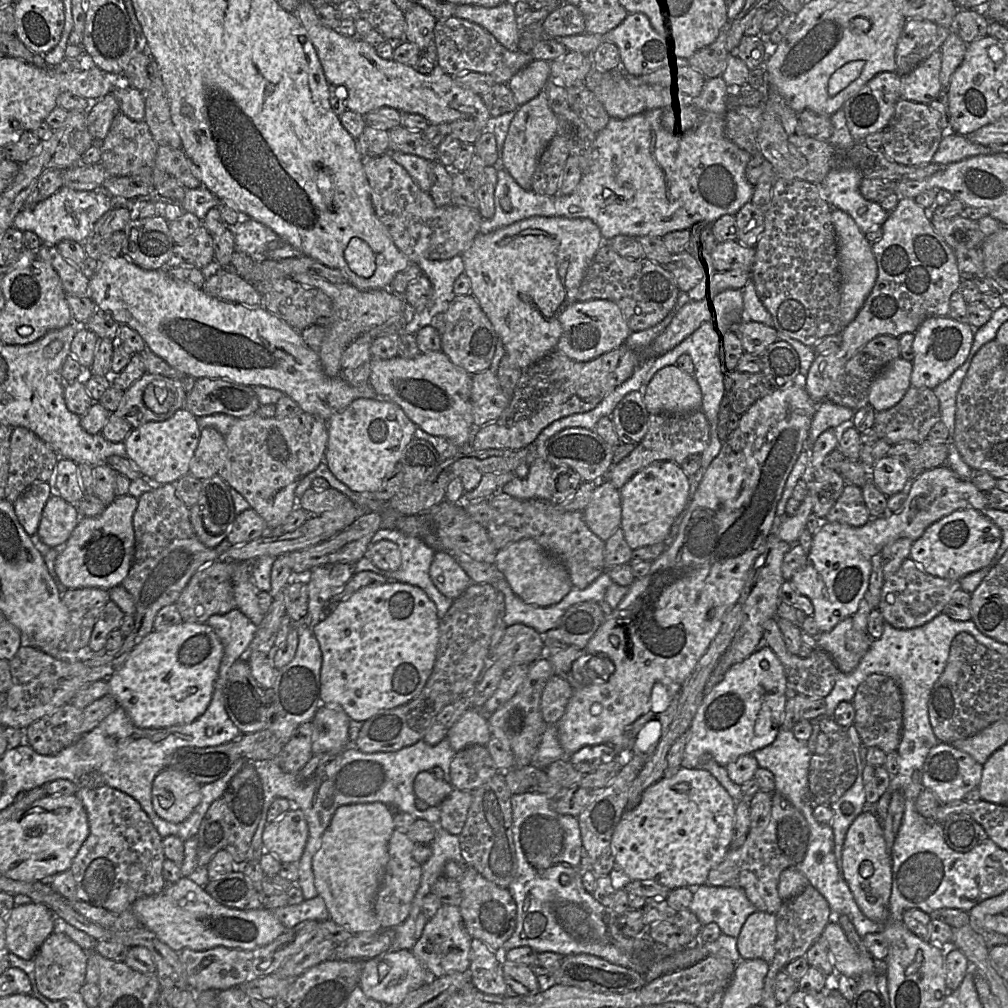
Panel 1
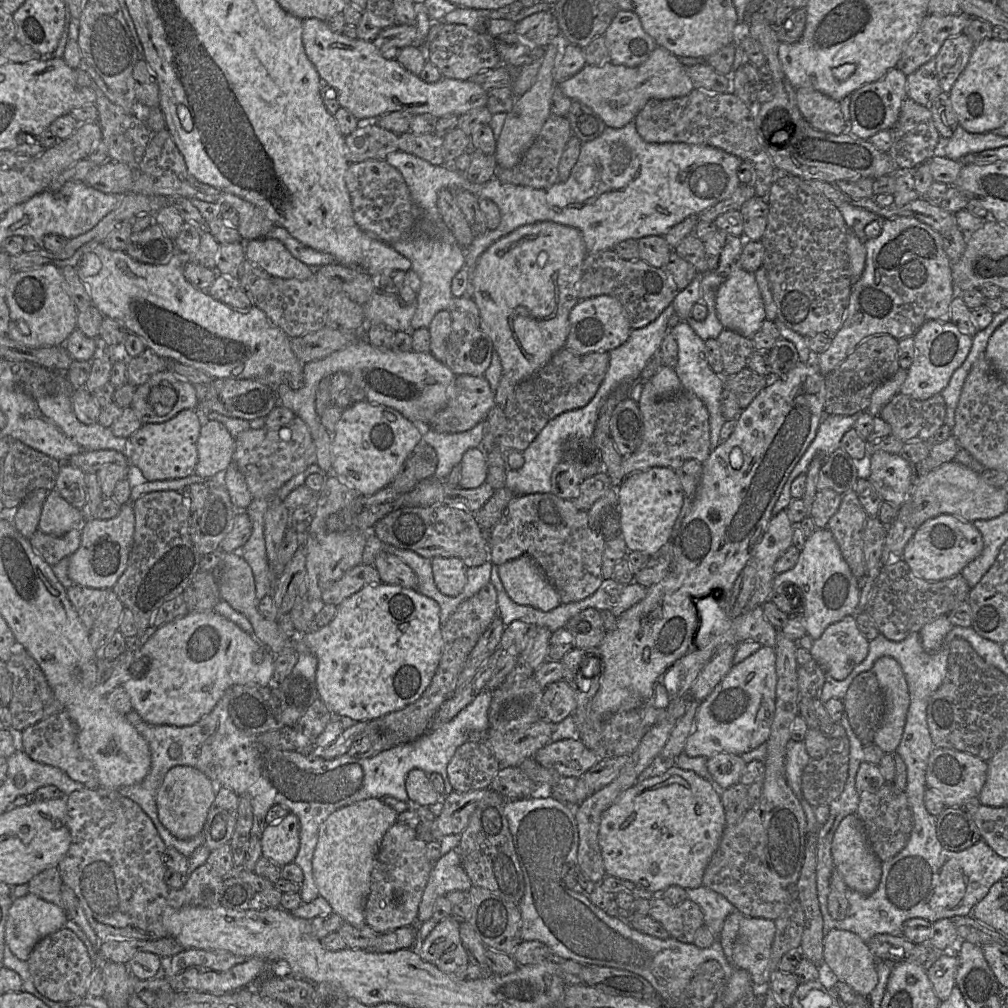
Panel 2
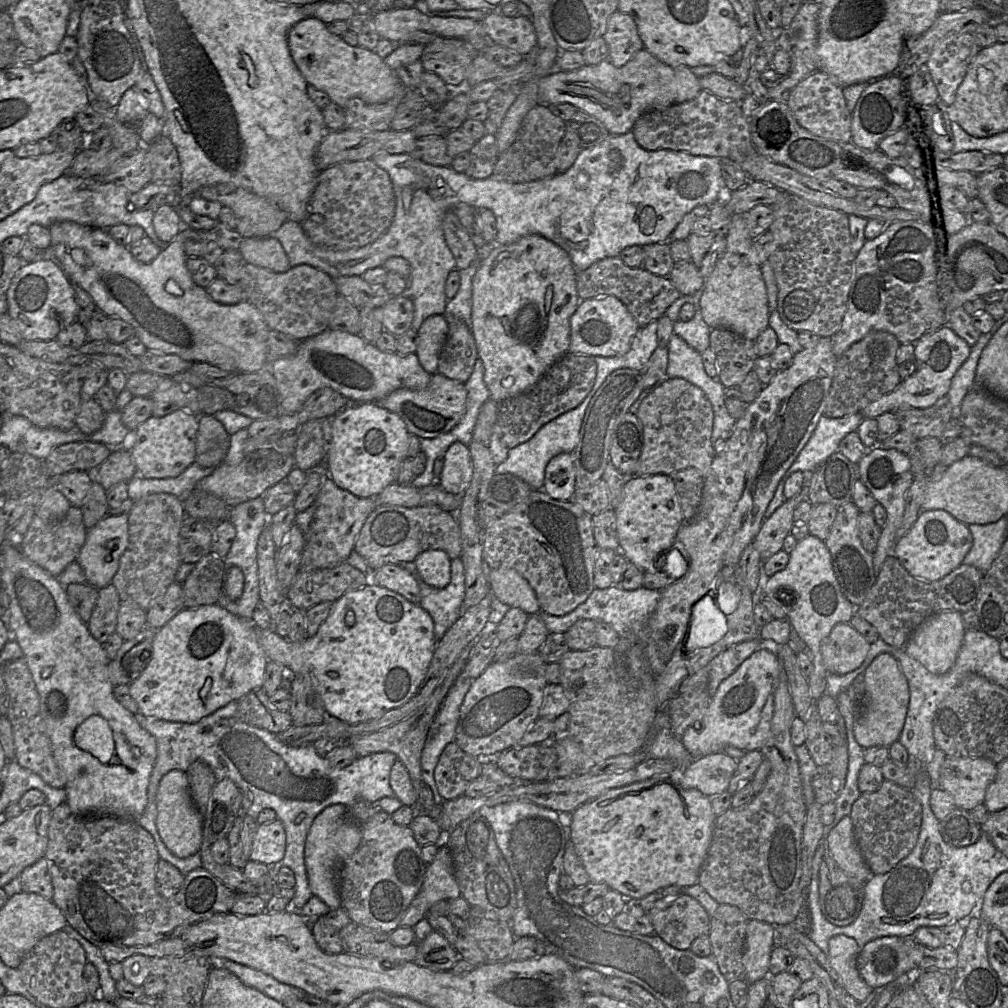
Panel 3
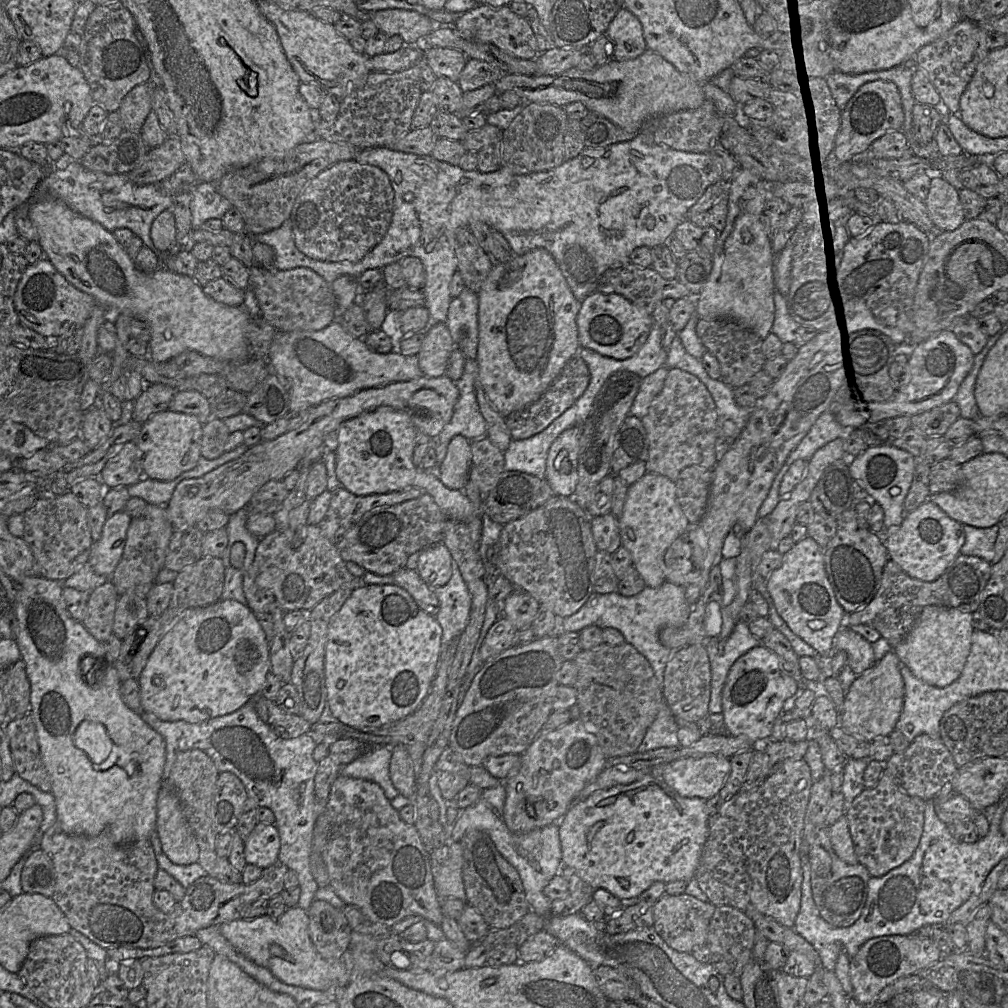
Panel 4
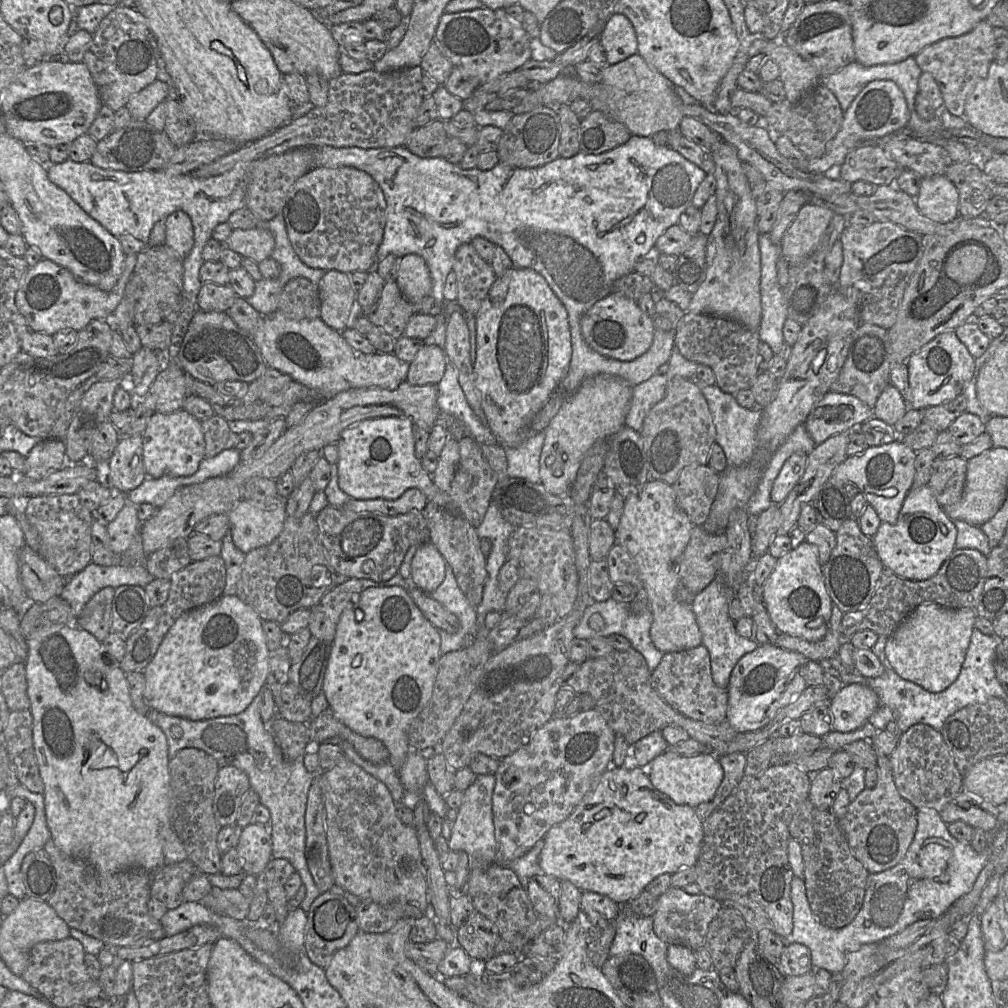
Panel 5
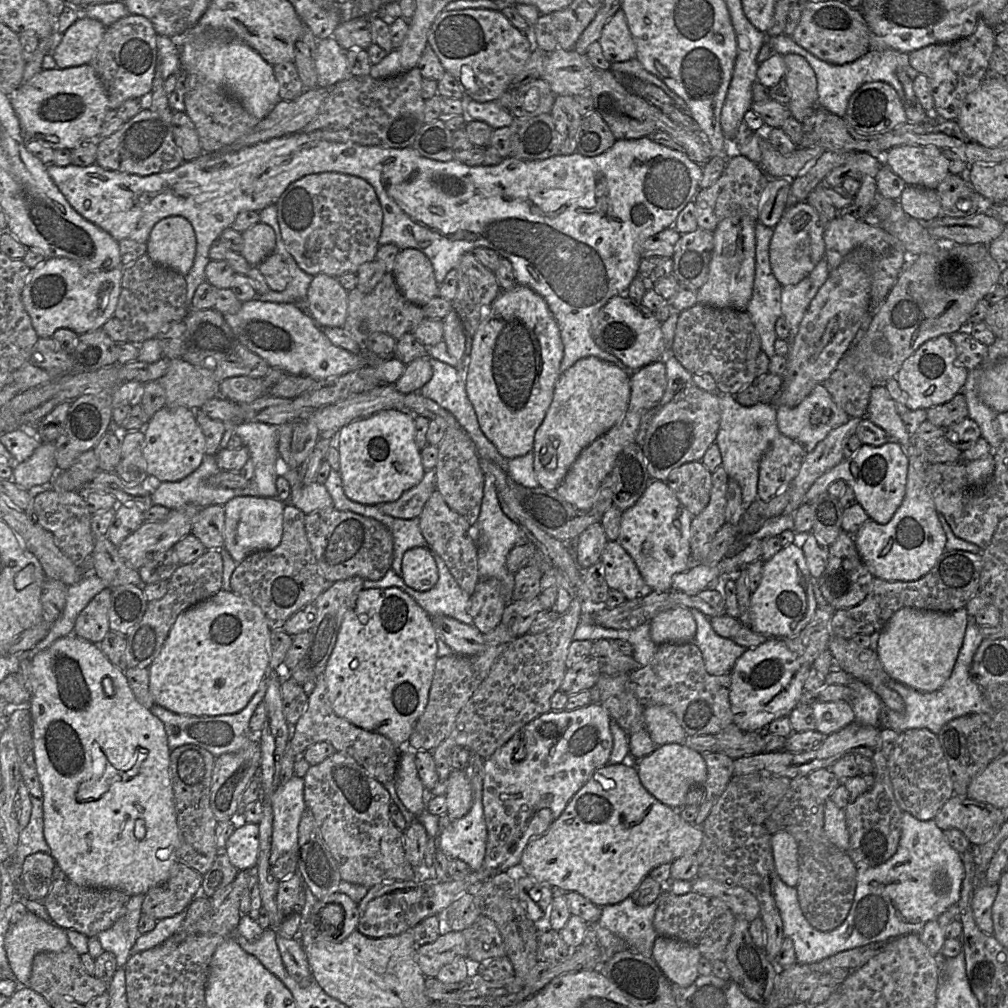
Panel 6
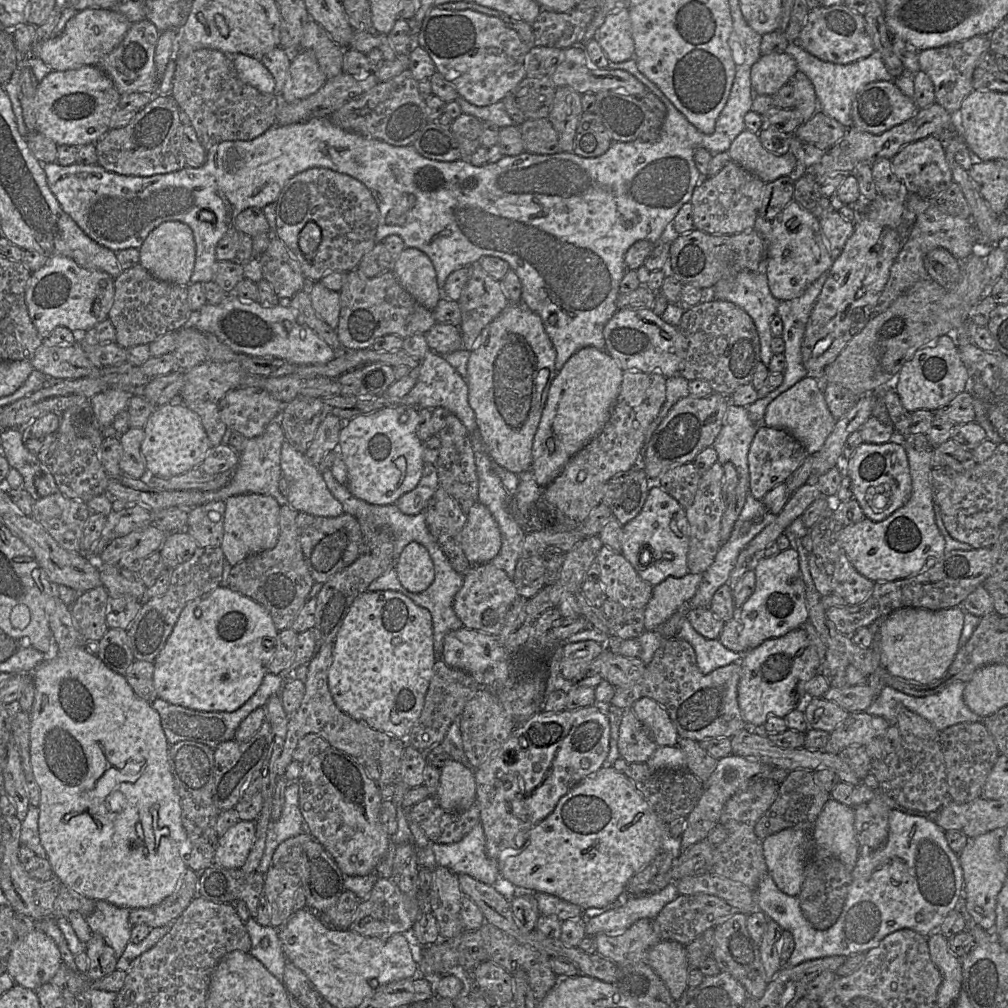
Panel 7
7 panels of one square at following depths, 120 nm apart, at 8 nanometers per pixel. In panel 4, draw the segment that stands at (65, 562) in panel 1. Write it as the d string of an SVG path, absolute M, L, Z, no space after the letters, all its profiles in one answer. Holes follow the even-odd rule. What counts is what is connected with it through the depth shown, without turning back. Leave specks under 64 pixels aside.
M124 511L117 512L106 520L101 538L93 542L88 563L93 570L111 577L120 562L132 517Z

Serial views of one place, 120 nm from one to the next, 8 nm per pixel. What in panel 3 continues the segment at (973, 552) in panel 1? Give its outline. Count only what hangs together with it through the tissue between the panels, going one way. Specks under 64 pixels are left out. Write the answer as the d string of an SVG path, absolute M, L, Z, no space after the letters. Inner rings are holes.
M922 510L910 530L896 540L893 556L913 577L924 582L934 582L962 564L972 544L968 526L950 513L944 510Z

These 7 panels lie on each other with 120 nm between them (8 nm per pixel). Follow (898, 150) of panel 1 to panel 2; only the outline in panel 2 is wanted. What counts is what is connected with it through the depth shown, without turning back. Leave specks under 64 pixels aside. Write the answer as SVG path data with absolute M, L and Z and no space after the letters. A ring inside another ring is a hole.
M909 98L903 102L898 120L889 130L892 144L887 154L899 168L918 167L933 157L940 141L929 107Z

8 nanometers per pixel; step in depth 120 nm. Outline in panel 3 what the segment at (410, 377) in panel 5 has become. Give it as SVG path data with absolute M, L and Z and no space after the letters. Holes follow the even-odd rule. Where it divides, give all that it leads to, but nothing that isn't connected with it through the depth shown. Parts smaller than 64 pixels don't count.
M431 315L426 318L418 330L416 355L423 369L433 375L437 373L439 357L448 335L448 322L443 315Z

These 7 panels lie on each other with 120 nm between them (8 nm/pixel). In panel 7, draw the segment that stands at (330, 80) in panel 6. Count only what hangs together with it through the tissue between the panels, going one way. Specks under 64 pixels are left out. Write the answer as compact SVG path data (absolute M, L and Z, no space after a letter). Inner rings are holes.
M311 50L291 58L284 88L279 94L284 103L293 103L317 92L328 80Z

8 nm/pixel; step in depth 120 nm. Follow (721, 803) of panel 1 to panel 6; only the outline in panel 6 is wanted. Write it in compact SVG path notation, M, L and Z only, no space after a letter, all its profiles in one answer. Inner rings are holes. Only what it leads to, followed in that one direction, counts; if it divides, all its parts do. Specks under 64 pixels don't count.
M608 763L595 770L588 781L570 799L561 815L551 823L543 834L535 837L527 844L522 853L519 867L524 875L531 876L538 882L551 886L556 891L577 892L597 906L604 907L620 903L627 897L631 897L640 882L657 866L665 863L671 864L684 855L696 854L701 847L702 840L702 826L686 822L681 818L677 809L663 804L646 790L640 781L636 763Z

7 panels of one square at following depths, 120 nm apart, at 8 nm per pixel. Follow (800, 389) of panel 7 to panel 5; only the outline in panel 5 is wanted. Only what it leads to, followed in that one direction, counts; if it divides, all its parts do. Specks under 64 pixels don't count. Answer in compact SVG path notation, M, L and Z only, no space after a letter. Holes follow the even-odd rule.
M827 392L809 413L804 424L816 445L829 437L874 417L874 408L853 395Z

